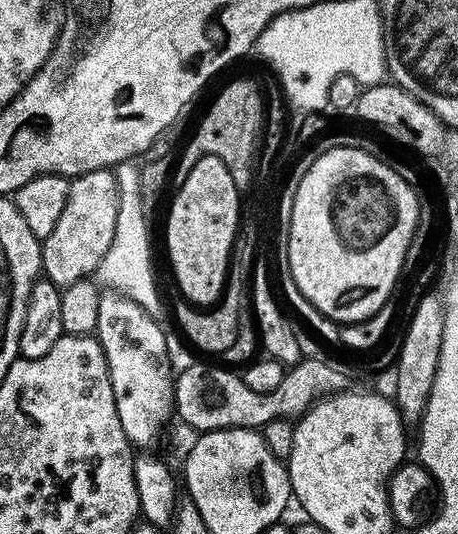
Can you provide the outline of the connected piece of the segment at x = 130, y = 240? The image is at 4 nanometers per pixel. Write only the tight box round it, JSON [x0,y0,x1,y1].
[98,161,162,320]

